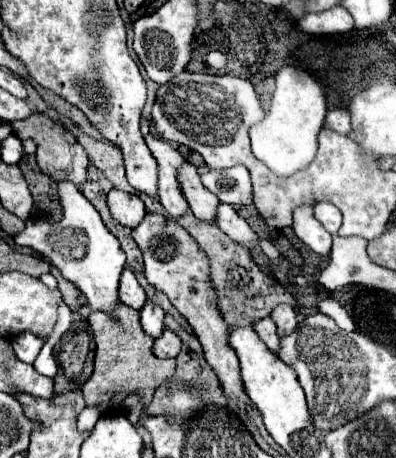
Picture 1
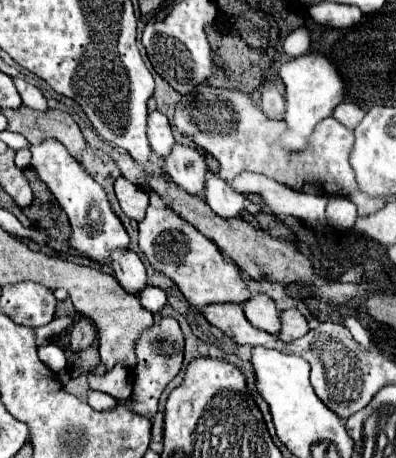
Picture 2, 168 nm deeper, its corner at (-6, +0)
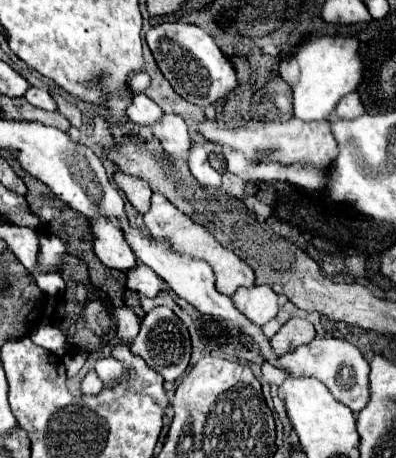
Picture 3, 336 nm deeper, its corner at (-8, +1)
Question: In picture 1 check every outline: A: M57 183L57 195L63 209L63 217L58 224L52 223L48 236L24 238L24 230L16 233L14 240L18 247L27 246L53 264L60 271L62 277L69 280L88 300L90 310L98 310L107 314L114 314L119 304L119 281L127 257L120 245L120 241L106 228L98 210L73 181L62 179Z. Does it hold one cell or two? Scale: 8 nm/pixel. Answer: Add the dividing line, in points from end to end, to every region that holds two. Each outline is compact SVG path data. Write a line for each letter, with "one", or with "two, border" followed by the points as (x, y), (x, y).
A: one

